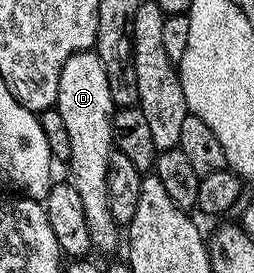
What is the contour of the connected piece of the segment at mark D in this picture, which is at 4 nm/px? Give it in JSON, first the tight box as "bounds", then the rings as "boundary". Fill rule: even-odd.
{"bounds":[54,50,122,251],"boundary":[[[95,50],[76,51],[64,62],[54,109],[62,113],[62,121],[66,121],[66,133],[70,133],[70,182],[82,197],[92,246],[96,251],[112,251],[122,243],[122,231],[110,213],[108,200],[108,166],[114,150],[114,104],[110,97],[110,81],[106,81],[106,69],[102,69],[102,61]]]}

